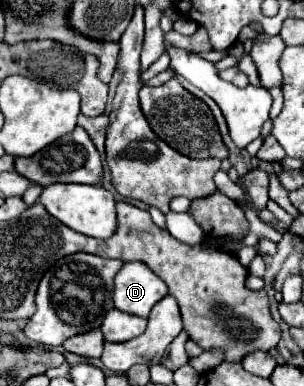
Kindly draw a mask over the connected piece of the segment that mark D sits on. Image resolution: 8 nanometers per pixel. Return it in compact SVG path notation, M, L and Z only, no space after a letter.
M124 263L114 281L114 307L138 317L148 317L150 309L168 295L168 287L146 263Z

